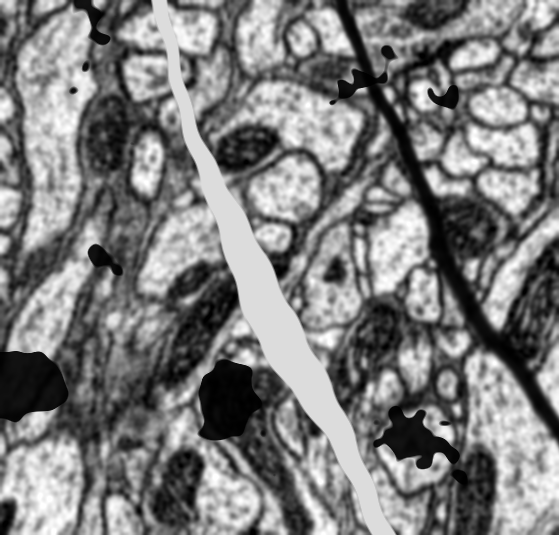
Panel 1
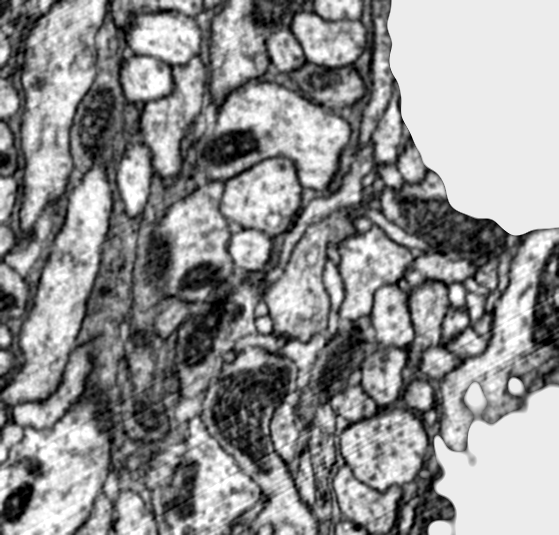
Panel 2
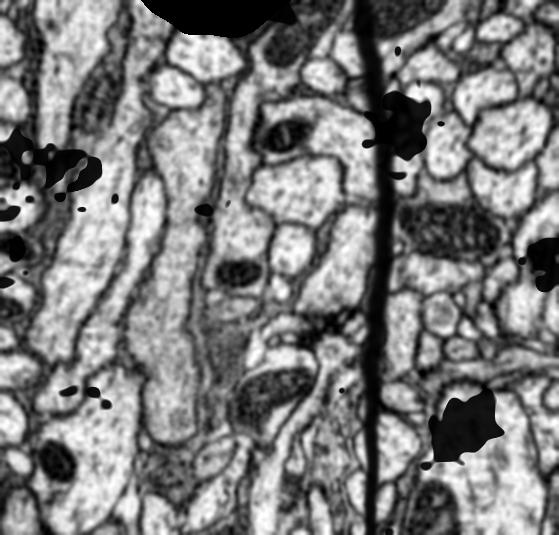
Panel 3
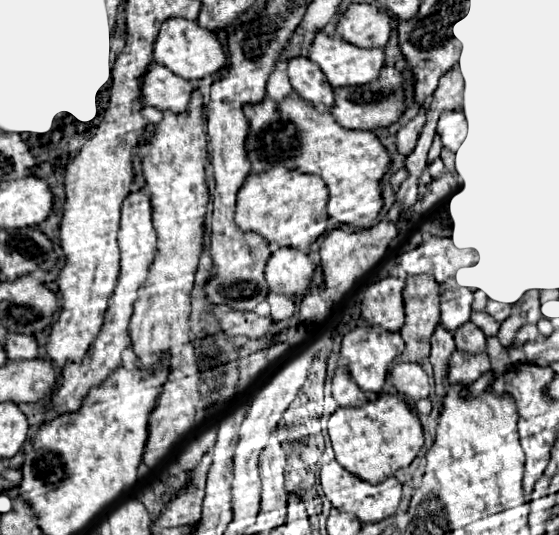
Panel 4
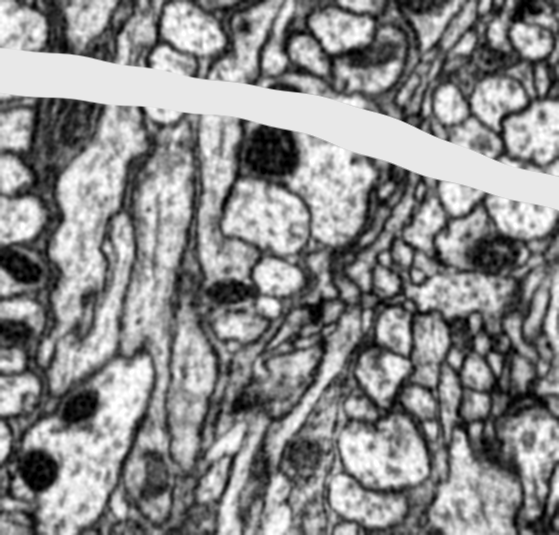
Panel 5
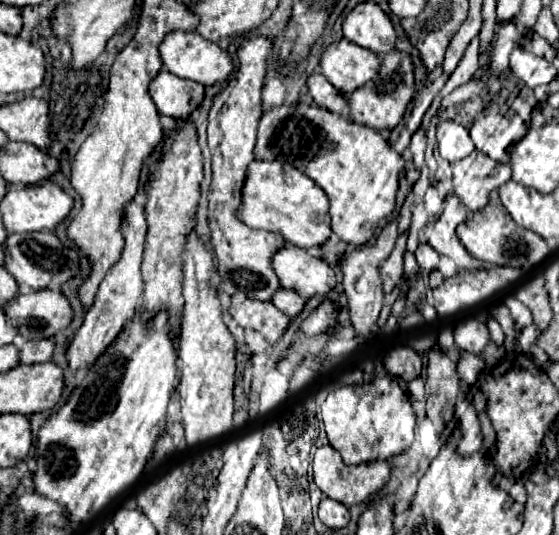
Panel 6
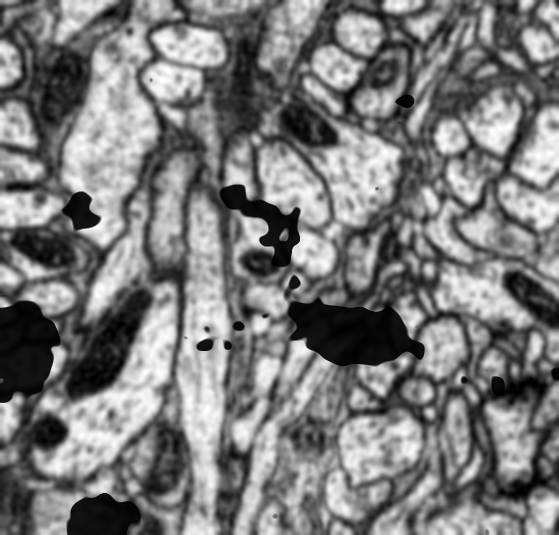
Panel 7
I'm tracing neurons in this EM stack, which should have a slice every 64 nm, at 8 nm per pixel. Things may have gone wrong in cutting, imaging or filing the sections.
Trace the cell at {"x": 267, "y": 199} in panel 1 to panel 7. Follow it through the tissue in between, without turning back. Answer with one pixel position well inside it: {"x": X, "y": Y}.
{"x": 290, "y": 185}

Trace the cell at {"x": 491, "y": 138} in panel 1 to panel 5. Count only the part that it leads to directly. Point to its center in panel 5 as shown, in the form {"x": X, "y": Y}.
{"x": 547, "y": 128}

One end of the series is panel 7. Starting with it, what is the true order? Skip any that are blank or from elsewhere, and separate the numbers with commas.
7, 6, 5, 4, 3, 2, 1

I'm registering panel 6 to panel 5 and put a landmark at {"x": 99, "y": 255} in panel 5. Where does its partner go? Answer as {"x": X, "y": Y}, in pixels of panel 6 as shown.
{"x": 113, "y": 241}

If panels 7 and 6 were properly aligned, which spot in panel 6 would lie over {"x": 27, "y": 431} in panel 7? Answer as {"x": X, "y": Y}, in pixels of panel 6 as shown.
{"x": 41, "y": 454}

